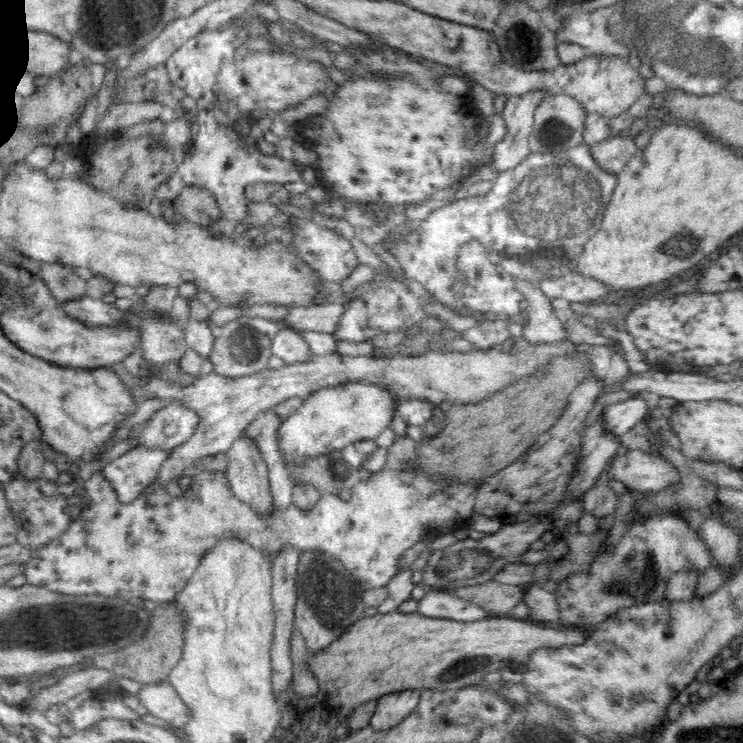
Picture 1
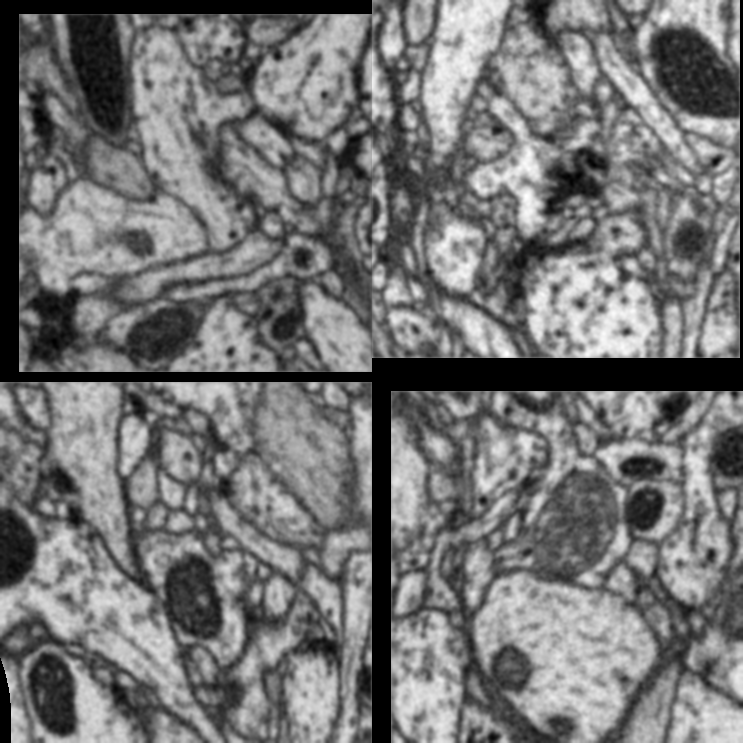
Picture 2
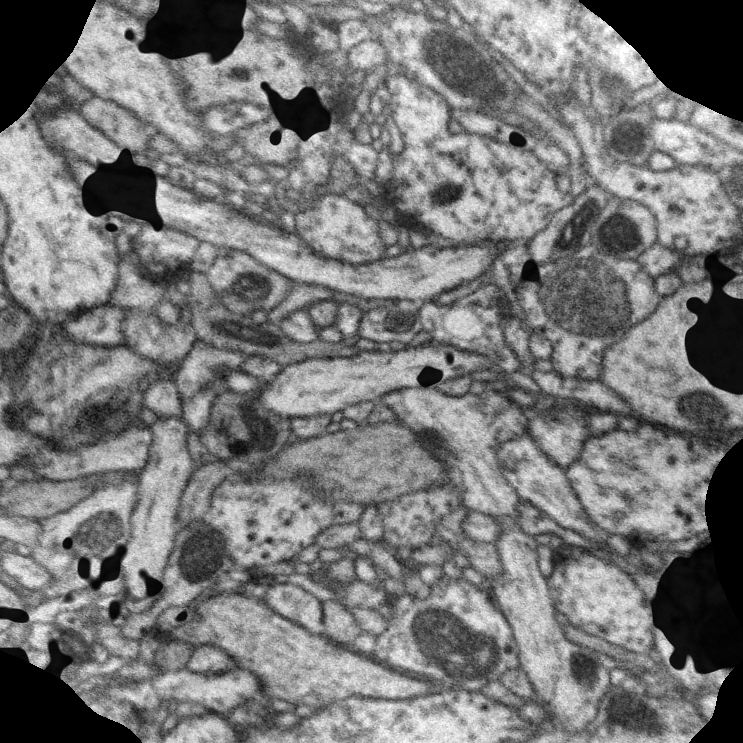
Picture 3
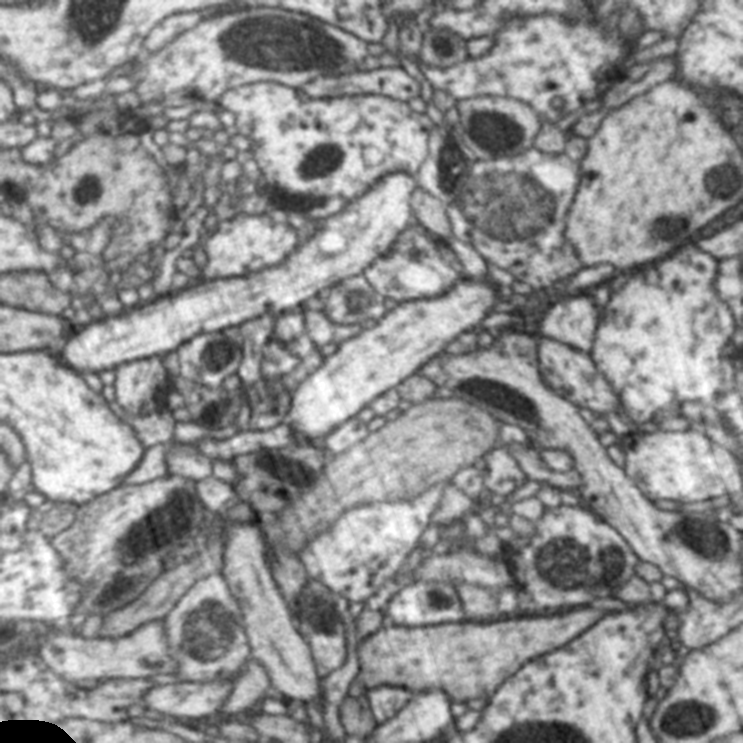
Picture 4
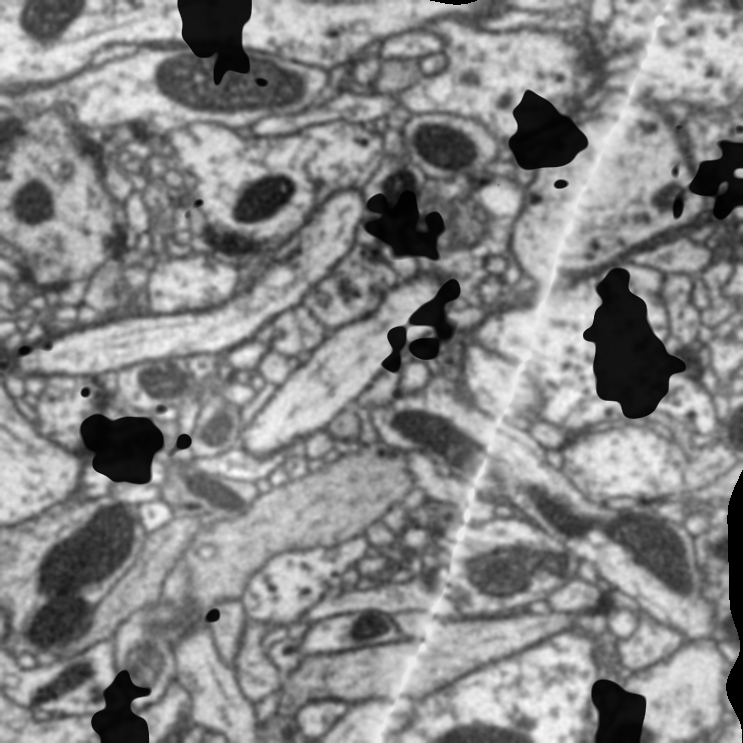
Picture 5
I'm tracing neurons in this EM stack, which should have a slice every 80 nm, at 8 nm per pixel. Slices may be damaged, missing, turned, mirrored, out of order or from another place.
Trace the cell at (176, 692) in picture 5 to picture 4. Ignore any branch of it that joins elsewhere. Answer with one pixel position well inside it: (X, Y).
(193, 700)

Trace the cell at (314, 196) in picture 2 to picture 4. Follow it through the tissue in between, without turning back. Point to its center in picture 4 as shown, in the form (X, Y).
(186, 459)

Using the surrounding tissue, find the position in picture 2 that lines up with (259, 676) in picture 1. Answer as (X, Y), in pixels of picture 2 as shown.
(98, 264)

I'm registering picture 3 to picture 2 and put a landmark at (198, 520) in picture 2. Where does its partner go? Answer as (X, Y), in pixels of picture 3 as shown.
(399, 594)

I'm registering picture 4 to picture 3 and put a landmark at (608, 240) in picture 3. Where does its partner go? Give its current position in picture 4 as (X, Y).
(490, 142)

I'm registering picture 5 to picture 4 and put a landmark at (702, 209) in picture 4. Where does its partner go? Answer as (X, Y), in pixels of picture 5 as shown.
(644, 224)

